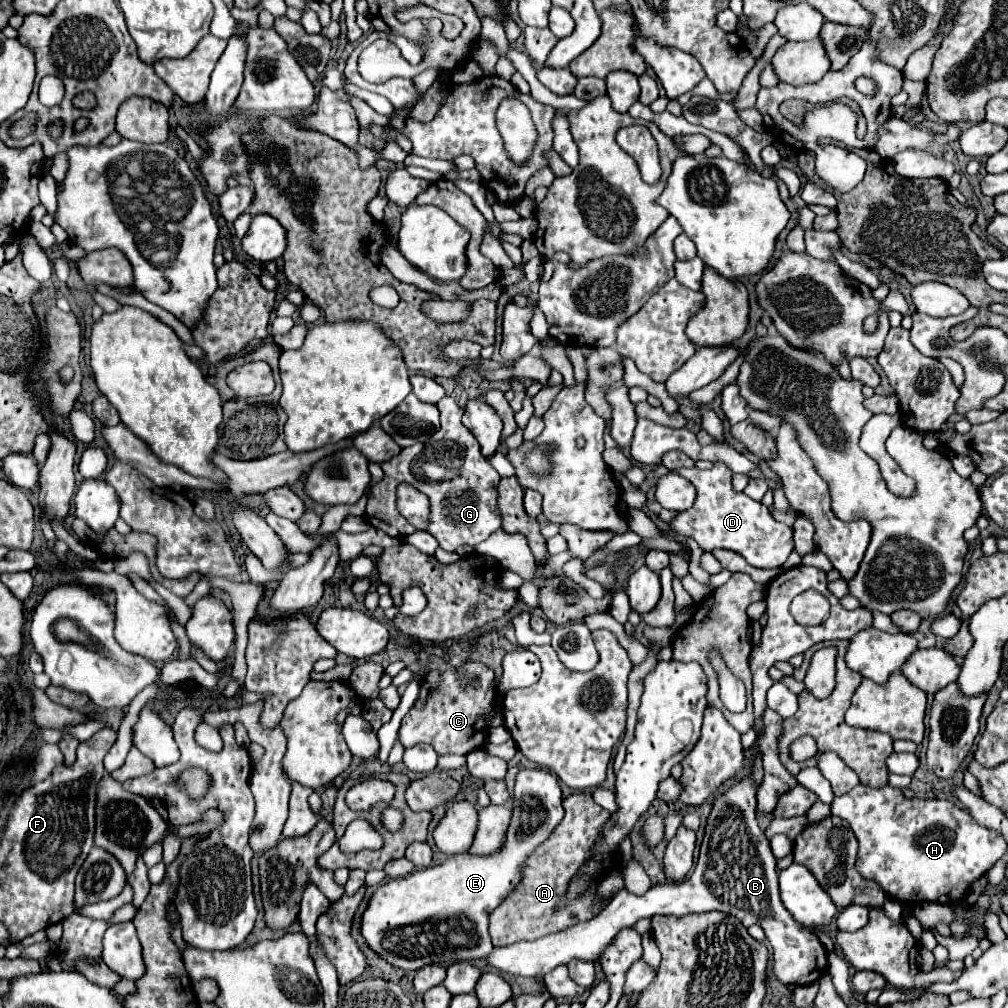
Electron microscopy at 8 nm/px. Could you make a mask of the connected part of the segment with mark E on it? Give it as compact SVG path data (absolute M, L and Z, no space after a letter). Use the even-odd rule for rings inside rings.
M524 770L516 776L514 788L514 814L510 826L506 830L504 844L498 852L488 856L476 856L470 852L456 854L446 858L442 864L428 866L424 870L416 870L404 878L388 880L380 886L362 916L362 936L384 960L402 968L402 970L418 970L428 964L444 964L450 966L462 960L486 958L492 952L492 940L488 932L488 916L506 900L510 892L520 884L520 870L524 862L534 854L534 850L550 838L554 828L564 818L562 808L562 792L554 774L546 770Z

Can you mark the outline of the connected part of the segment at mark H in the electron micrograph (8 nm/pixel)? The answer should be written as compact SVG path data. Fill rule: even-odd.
M860 784L848 794L836 796L832 814L844 818L858 838L856 870L878 882L900 904L962 902L970 884L984 876L1004 854L1006 840L1000 832L980 826L976 820L954 814L968 812L950 800L904 798L898 788L870 788Z

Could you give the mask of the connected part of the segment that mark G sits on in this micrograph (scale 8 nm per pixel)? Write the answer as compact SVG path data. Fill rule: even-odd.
M444 396L438 402L440 410L440 430L434 434L434 442L414 444L404 448L400 456L381 464L384 472L383 479L370 490L368 506L366 506L366 520L386 532L392 538L406 538L416 528L402 520L402 514L396 508L396 489L402 482L416 486L422 494L430 498L430 526L428 532L438 540L440 548L454 552L462 544L476 546L484 542L494 530L500 528L500 516L496 508L496 486L498 486L498 472L492 468L488 460L480 454L480 444L472 436L472 432L462 424L462 408L456 404L454 398Z

